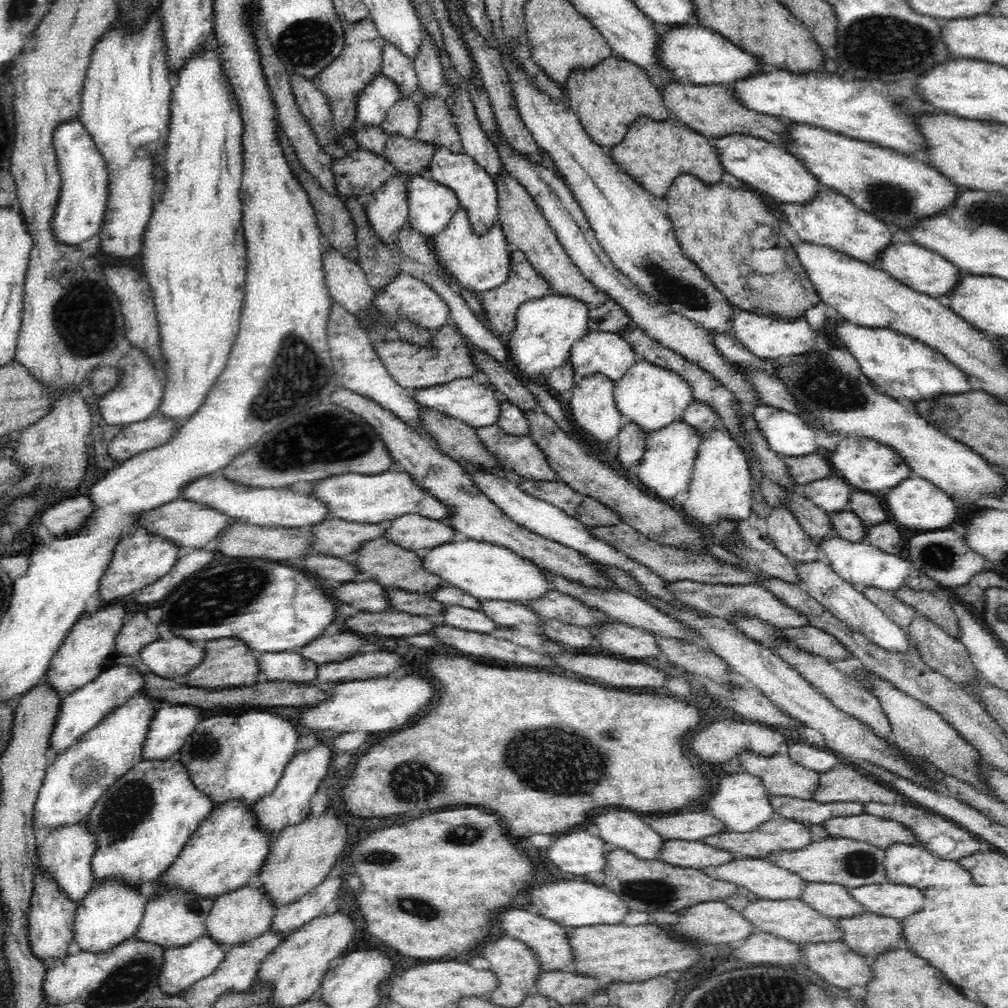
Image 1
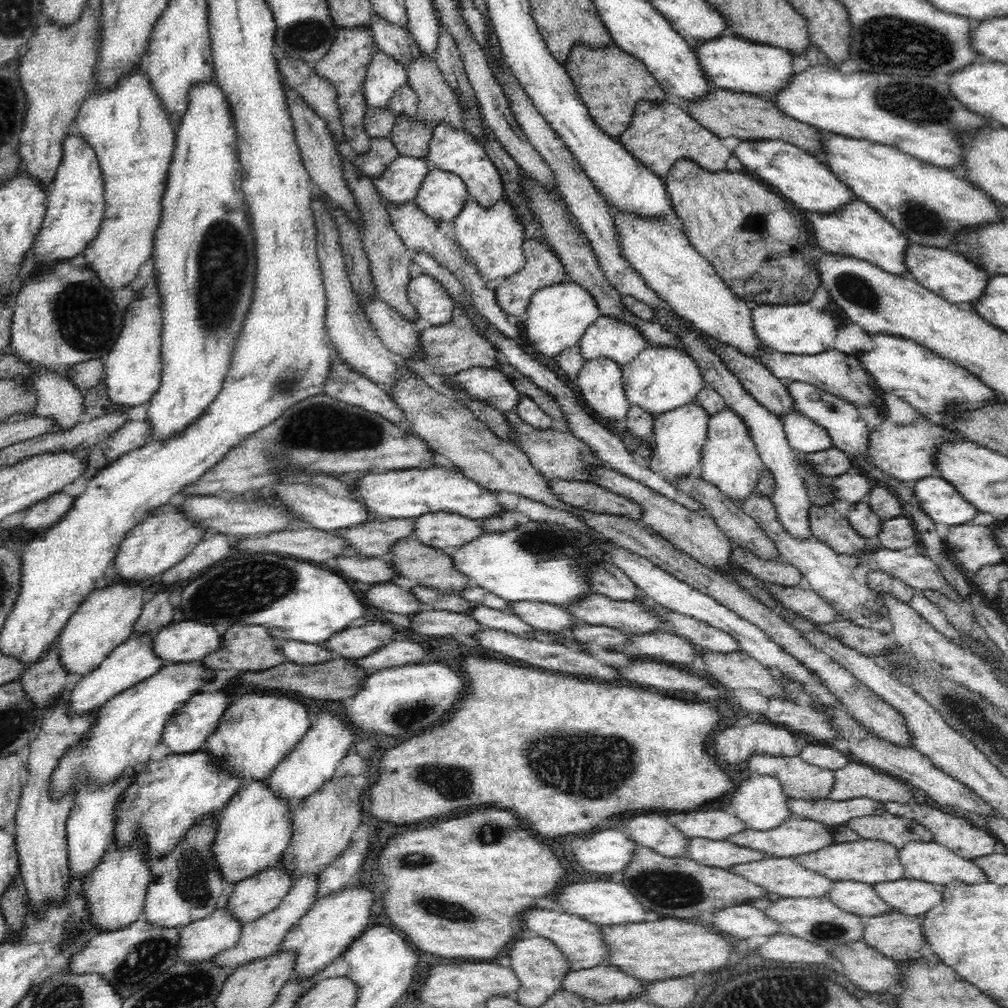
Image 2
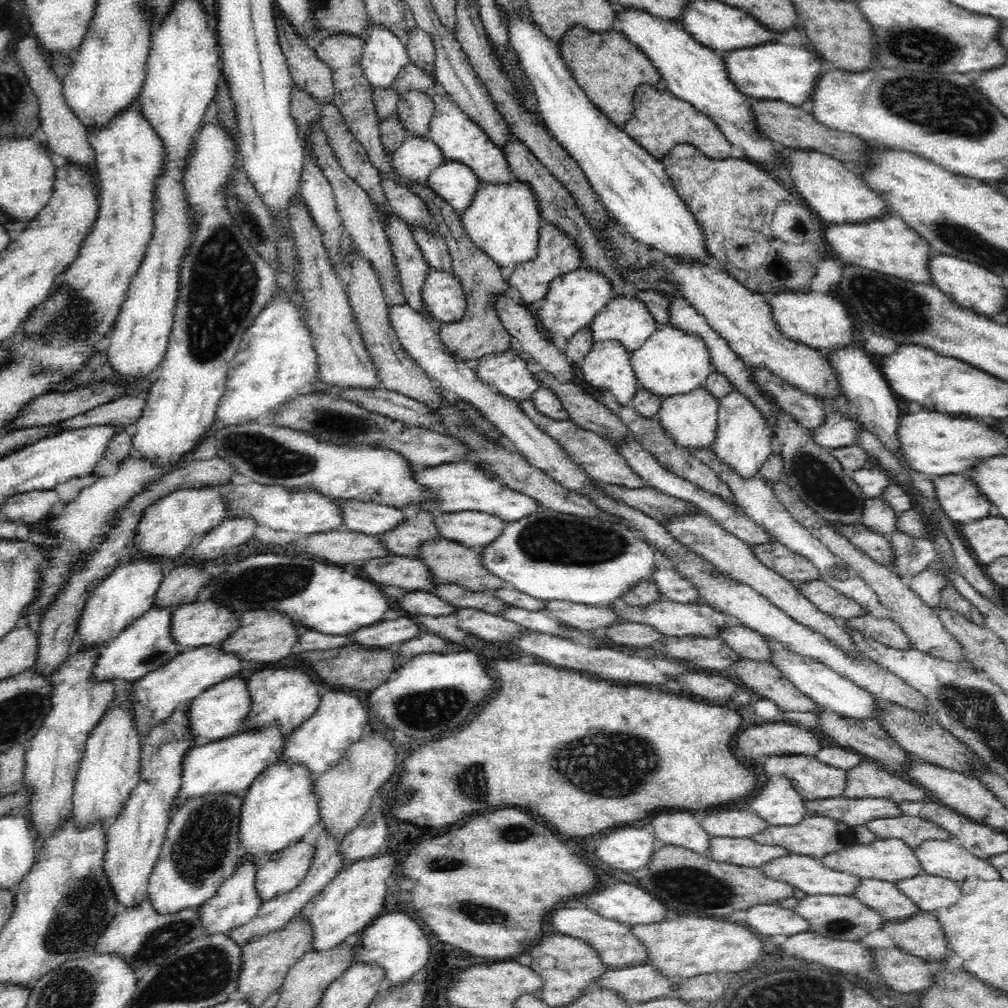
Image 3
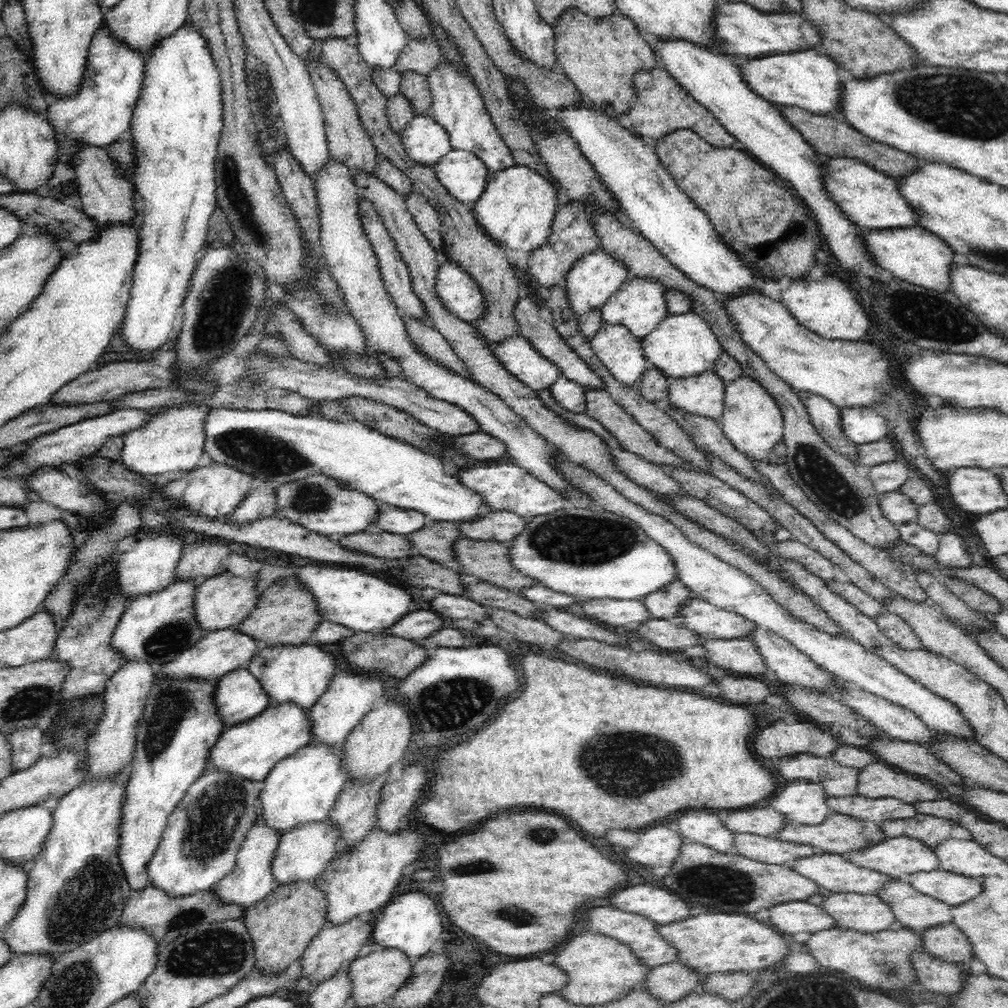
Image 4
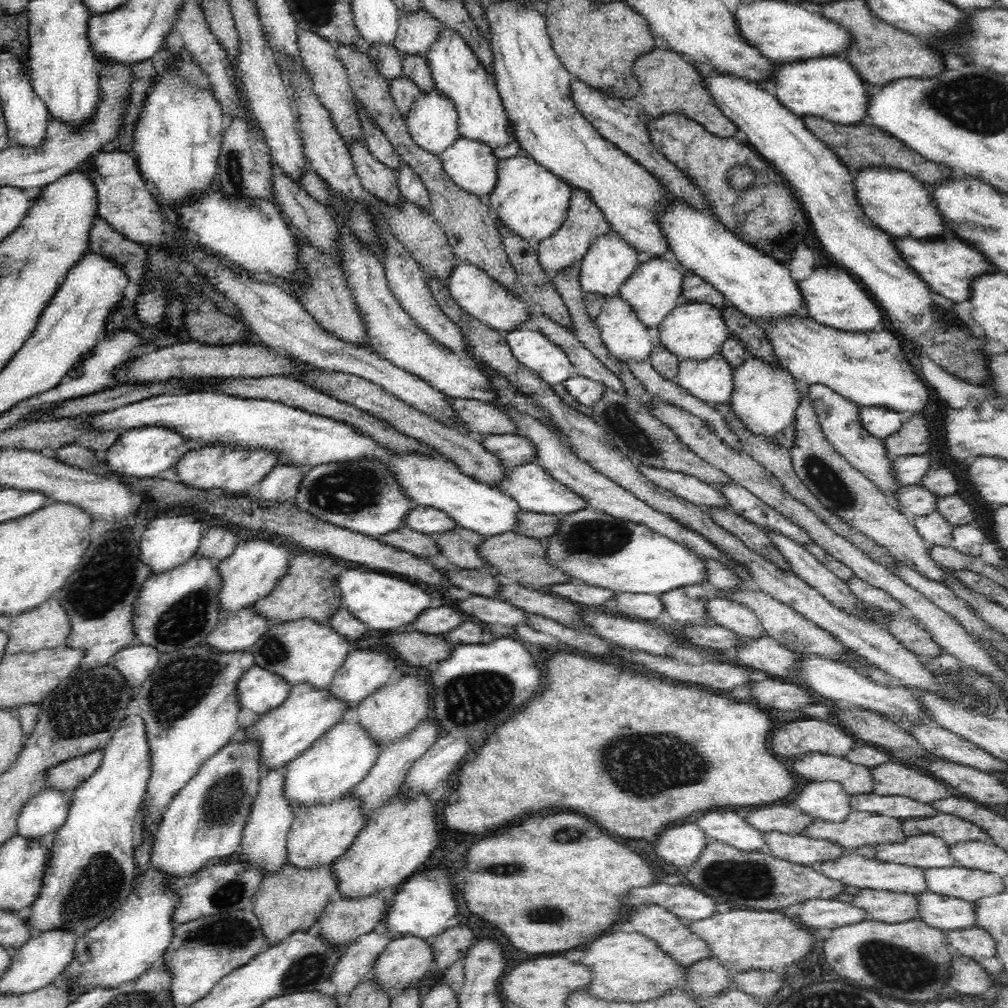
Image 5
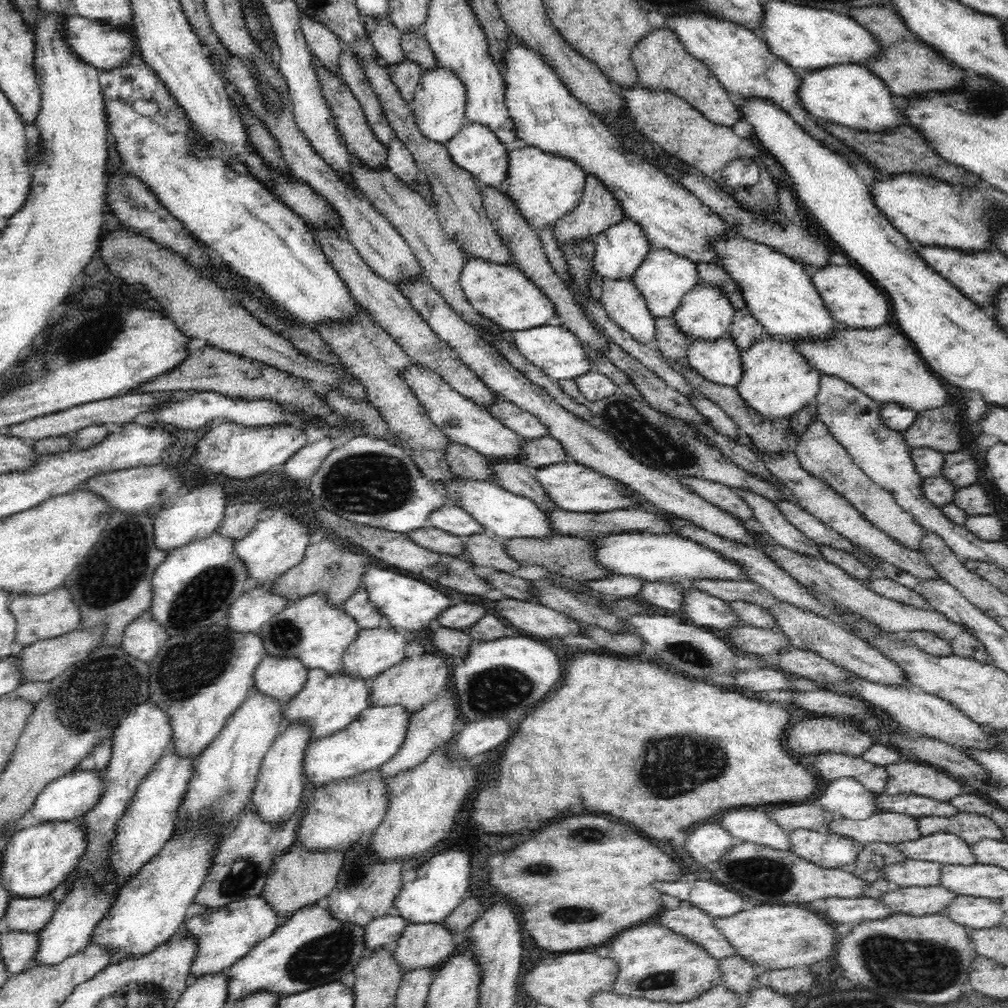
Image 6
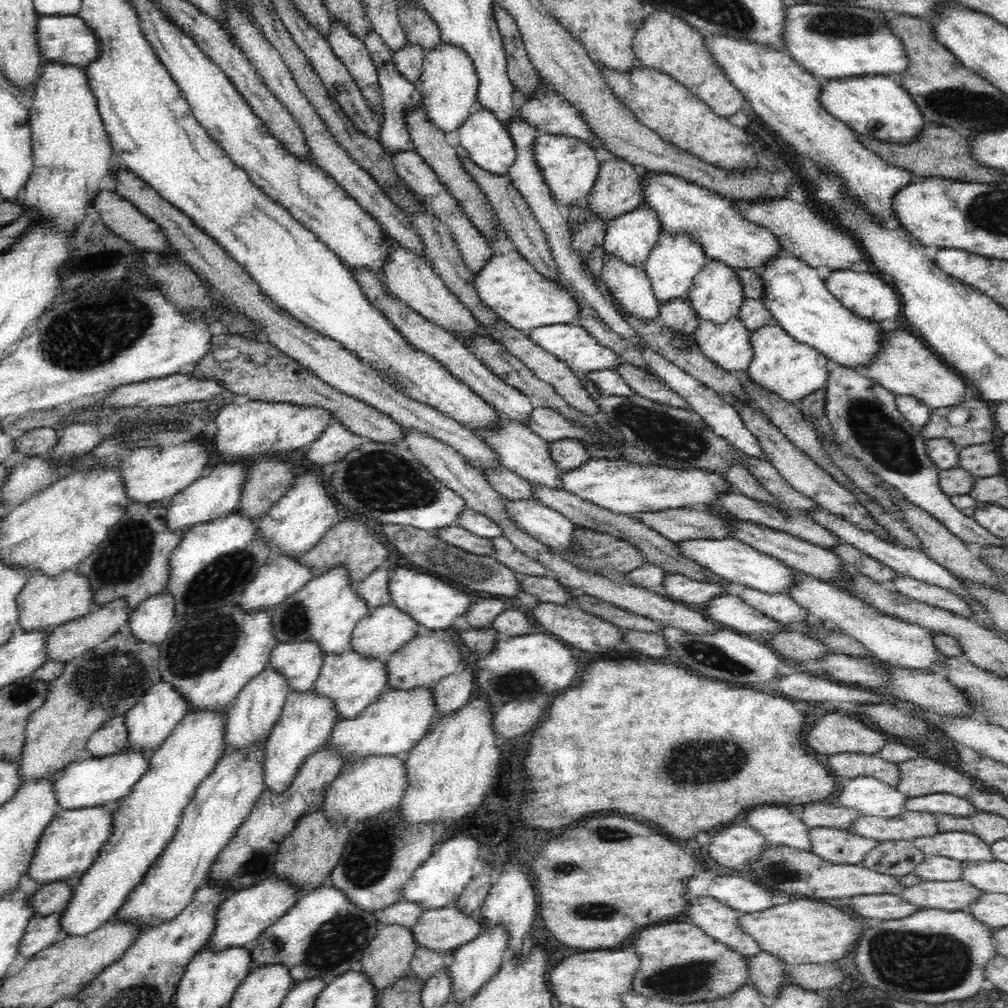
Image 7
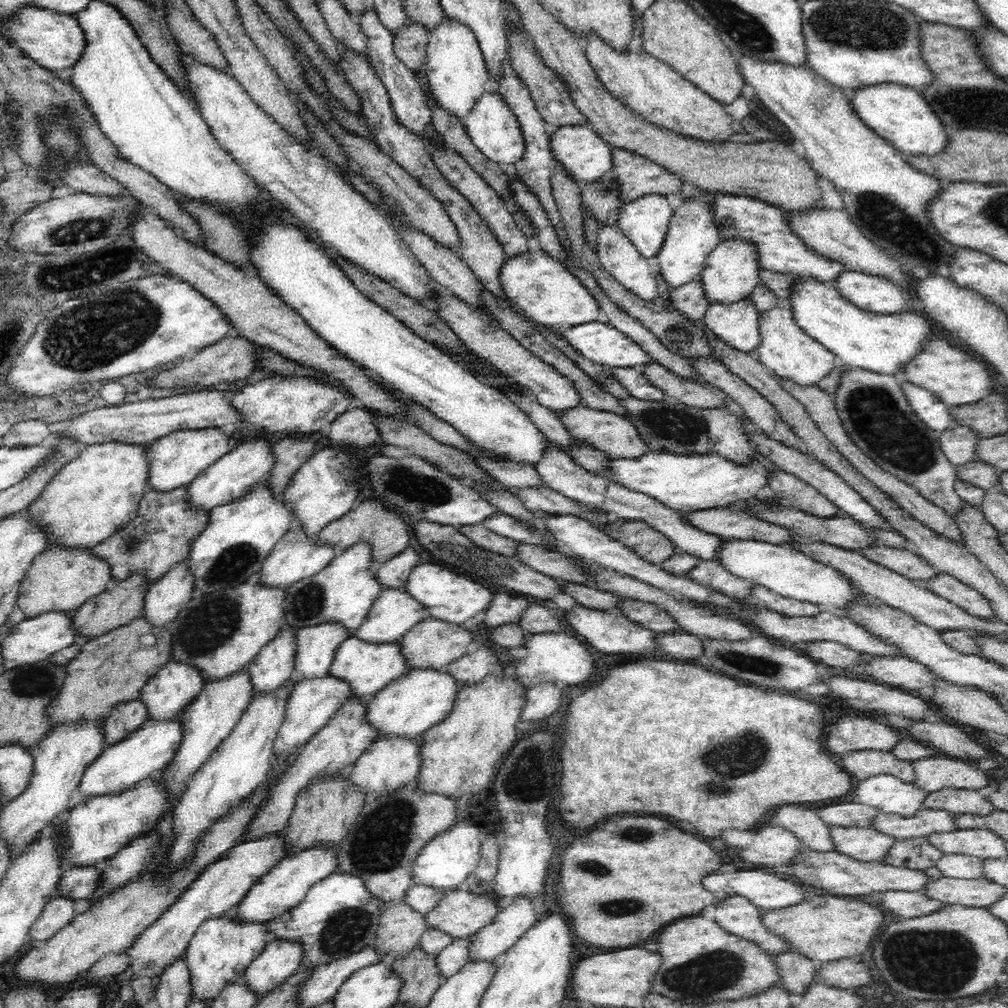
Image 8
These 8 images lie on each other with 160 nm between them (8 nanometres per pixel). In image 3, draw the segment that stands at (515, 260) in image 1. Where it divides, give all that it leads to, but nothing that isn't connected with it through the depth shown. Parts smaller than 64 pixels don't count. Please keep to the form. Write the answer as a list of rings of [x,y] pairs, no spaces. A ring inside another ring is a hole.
[[[545,221],[541,222],[537,256],[533,260],[520,264],[508,278],[509,286],[520,292],[521,304],[531,306],[536,300],[542,300],[549,291],[549,284],[554,279],[581,268],[582,248],[573,239],[566,237],[566,234],[562,233],[562,229],[558,229],[558,226]]]

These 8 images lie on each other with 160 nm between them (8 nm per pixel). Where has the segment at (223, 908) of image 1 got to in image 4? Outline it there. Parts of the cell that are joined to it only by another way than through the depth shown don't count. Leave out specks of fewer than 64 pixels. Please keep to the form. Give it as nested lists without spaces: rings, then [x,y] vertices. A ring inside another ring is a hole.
[[[328,820],[298,824],[281,836],[272,862],[273,875],[277,884],[290,884],[296,880],[316,879],[335,858],[335,847],[339,841],[337,826],[330,826]]]

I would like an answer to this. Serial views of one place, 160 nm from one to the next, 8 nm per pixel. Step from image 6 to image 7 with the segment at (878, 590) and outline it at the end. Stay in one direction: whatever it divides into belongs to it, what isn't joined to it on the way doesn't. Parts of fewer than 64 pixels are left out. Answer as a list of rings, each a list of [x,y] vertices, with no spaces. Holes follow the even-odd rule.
[[[909,576],[898,577],[891,581],[894,588],[909,599],[948,610],[964,618],[971,618],[973,615],[973,609],[969,608],[969,604],[948,588],[940,588],[936,584],[928,584],[924,580],[914,580]]]

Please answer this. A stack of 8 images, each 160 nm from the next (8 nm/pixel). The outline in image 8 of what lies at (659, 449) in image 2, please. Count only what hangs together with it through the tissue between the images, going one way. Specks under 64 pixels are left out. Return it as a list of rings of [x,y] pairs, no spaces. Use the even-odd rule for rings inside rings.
[[[751,294],[730,304],[708,305],[702,319],[716,339],[734,350],[756,352],[760,345],[760,314]]]

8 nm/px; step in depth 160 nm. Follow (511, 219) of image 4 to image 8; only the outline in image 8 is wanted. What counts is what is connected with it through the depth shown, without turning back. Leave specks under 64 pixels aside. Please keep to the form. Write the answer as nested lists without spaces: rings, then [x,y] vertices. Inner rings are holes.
[[[590,124],[561,126],[549,135],[550,148],[554,152],[555,160],[559,160],[561,167],[571,176],[572,180],[586,184],[596,182],[605,172],[611,170],[613,163],[612,148],[608,141],[604,139]]]

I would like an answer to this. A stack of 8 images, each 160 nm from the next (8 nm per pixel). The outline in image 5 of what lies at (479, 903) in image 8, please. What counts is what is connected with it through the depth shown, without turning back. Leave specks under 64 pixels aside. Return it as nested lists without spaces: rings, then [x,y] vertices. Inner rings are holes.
[[[406,934],[406,936],[401,935],[400,937],[391,940],[386,945],[386,950],[376,958],[376,962],[373,962],[374,966],[371,976],[377,981],[377,984],[381,985],[381,988],[385,988],[385,990],[394,988],[396,992],[399,992],[402,989],[416,986],[418,982],[426,976],[426,972],[433,969],[433,960],[434,950],[432,944],[429,944],[428,939],[420,936],[410,936],[409,934]]]

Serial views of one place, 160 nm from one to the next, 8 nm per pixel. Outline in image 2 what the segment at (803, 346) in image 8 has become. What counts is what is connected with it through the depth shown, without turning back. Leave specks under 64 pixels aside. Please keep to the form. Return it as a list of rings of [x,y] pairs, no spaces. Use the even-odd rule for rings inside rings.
[[[726,407],[712,414],[707,425],[707,439],[697,472],[702,476],[702,480],[719,488],[724,496],[736,503],[742,502],[755,491],[758,479],[765,470],[753,437],[749,435],[745,421],[732,408]]]

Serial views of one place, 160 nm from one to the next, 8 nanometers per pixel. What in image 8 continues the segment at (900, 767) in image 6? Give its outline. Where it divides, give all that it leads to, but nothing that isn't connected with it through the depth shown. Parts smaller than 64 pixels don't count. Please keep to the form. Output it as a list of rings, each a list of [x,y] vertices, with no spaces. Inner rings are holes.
[[[932,756],[911,763],[915,772],[913,783],[928,793],[943,788],[989,790],[988,776],[984,771],[978,770],[976,763],[968,766],[967,760],[950,756]]]

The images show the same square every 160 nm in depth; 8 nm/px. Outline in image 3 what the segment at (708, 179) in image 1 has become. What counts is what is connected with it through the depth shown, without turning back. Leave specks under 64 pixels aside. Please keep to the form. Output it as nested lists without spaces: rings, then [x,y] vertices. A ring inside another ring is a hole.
[[[661,83],[659,86],[652,86],[650,84],[640,84],[636,88],[634,96],[634,114],[630,120],[623,124],[623,131],[642,148],[646,149],[652,156],[657,157],[662,161],[666,156],[666,152],[674,148],[676,144],[693,144],[704,156],[708,156],[712,160],[722,160],[723,157],[728,157],[730,148],[733,144],[722,134],[717,124],[704,113],[694,108],[692,104],[674,96],[671,92],[665,90],[665,85]]]

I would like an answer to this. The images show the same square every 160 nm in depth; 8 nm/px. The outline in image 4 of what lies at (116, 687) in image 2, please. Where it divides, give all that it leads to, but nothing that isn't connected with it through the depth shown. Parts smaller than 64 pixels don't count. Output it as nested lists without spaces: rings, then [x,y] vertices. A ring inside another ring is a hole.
[[[174,580],[158,592],[146,592],[129,601],[113,632],[113,648],[121,652],[125,661],[148,660],[154,672],[172,662],[179,652],[192,648],[205,635],[205,629],[197,624],[193,604],[197,586],[194,580]]]

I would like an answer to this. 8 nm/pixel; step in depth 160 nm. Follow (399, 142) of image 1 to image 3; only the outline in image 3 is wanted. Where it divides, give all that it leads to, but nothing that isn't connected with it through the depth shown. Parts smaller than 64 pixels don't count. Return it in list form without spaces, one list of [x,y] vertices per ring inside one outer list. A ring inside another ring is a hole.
[[[406,90],[399,96],[396,113],[408,135],[427,136],[434,111],[430,92]]]

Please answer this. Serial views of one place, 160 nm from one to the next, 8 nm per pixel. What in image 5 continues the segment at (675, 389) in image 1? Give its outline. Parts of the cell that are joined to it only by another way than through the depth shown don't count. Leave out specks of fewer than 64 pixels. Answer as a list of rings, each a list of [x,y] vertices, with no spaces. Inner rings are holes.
[[[680,302],[659,325],[658,331],[660,345],[680,361],[686,358],[706,360],[714,352],[720,352],[723,343],[730,336],[721,309],[711,304],[696,304],[695,302]]]

